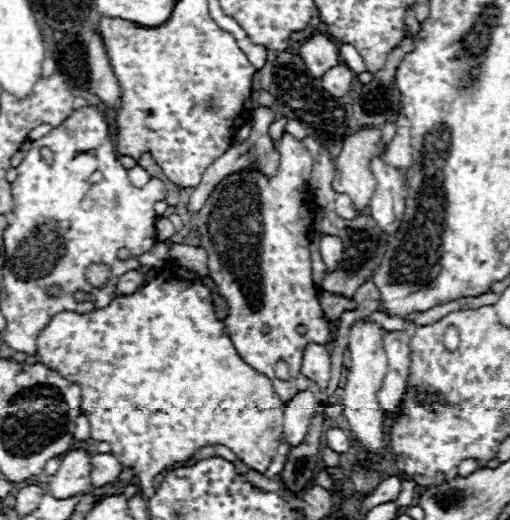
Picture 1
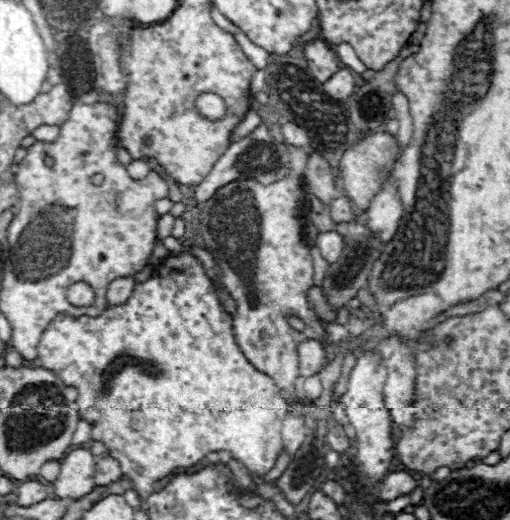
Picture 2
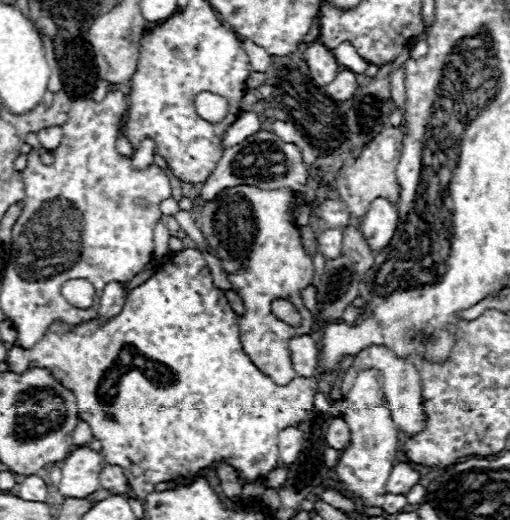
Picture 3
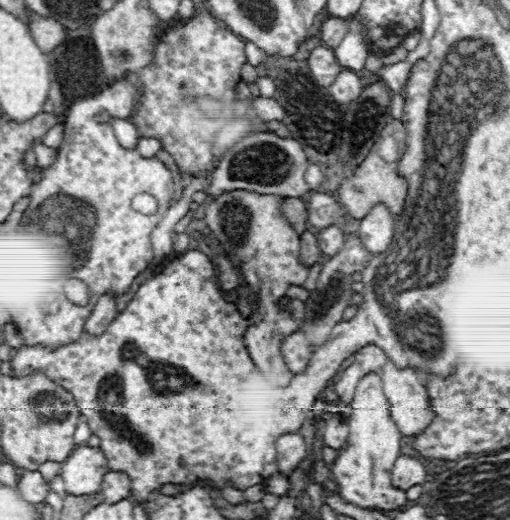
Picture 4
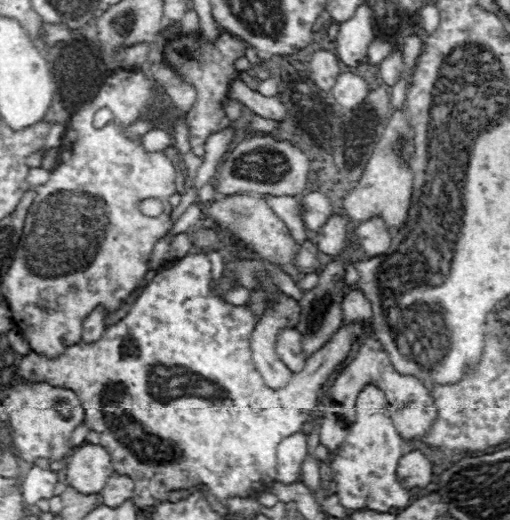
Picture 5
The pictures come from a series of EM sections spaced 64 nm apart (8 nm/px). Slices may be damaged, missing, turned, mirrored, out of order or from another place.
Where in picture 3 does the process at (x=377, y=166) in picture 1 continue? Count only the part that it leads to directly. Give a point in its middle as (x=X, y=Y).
(x=379, y=226)

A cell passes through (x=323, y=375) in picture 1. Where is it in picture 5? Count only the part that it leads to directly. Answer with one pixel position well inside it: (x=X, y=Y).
(x=289, y=341)

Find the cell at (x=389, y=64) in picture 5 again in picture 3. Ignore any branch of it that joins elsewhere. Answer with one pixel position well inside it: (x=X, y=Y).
(x=397, y=77)

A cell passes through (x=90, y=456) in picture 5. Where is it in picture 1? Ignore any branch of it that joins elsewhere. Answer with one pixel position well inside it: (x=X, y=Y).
(x=74, y=477)

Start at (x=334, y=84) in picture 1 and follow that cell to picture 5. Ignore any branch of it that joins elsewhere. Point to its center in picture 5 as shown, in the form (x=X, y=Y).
(x=351, y=91)

